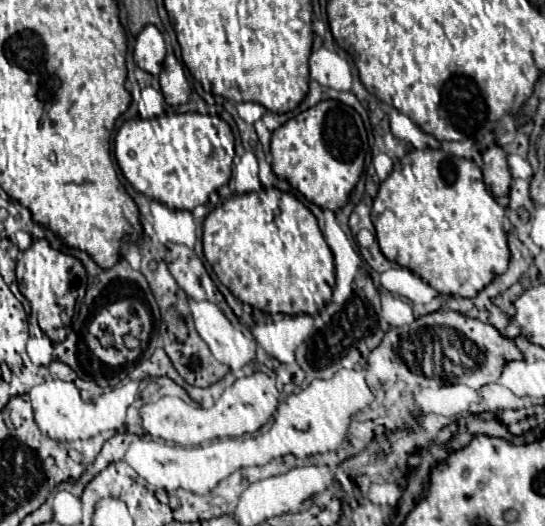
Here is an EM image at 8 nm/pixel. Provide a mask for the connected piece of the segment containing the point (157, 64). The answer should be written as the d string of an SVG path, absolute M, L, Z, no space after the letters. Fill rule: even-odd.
M155 25L143 27L143 31L137 35L137 43L135 43L135 63L143 71L147 71L151 75L159 75L163 59L165 59L163 35L159 33L159 29Z

